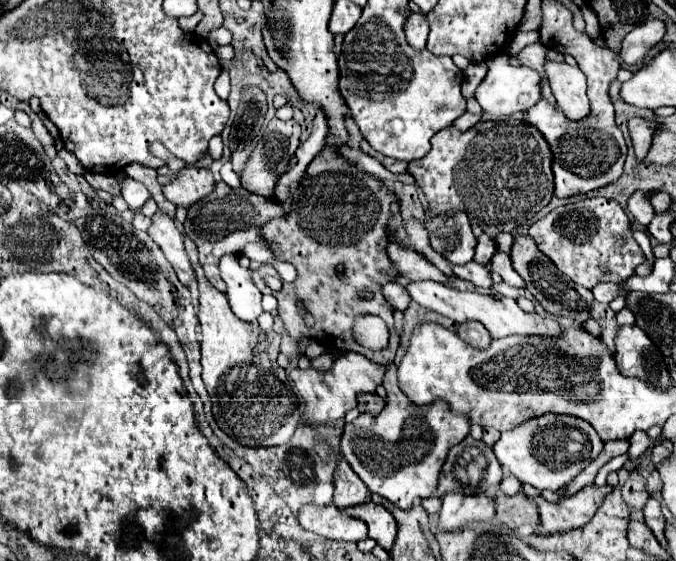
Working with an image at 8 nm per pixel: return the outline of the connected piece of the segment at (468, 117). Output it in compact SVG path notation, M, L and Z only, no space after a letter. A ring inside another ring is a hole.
M465 112L462 116L460 116L458 119L454 121L453 125L461 132L465 132L471 127L473 127L480 120L480 115Z

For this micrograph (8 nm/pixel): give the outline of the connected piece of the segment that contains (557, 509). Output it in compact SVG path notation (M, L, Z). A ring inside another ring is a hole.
M588 485L580 489L576 495L562 499L560 503L548 503L544 497L534 497L540 511L540 533L538 535L554 535L584 527L600 507L606 493L612 487L596 487Z

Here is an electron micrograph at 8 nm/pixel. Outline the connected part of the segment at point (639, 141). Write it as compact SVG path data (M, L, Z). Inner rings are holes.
M632 117L628 121L628 131L630 131L632 143L634 143L636 159L642 161L646 157L648 149L650 149L652 135L656 131L656 123L654 121L648 121L648 119L642 119L642 117Z

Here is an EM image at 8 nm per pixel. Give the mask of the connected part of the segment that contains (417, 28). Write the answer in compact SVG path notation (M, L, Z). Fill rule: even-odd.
M410 13L406 23L404 23L404 33L406 33L406 41L414 47L414 49L424 49L426 47L426 39L428 39L428 19L424 13Z

